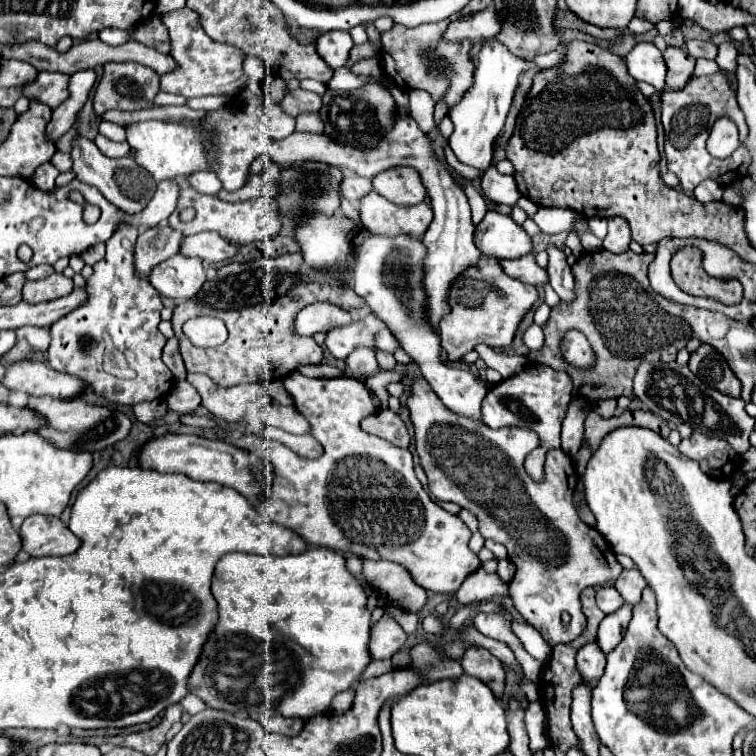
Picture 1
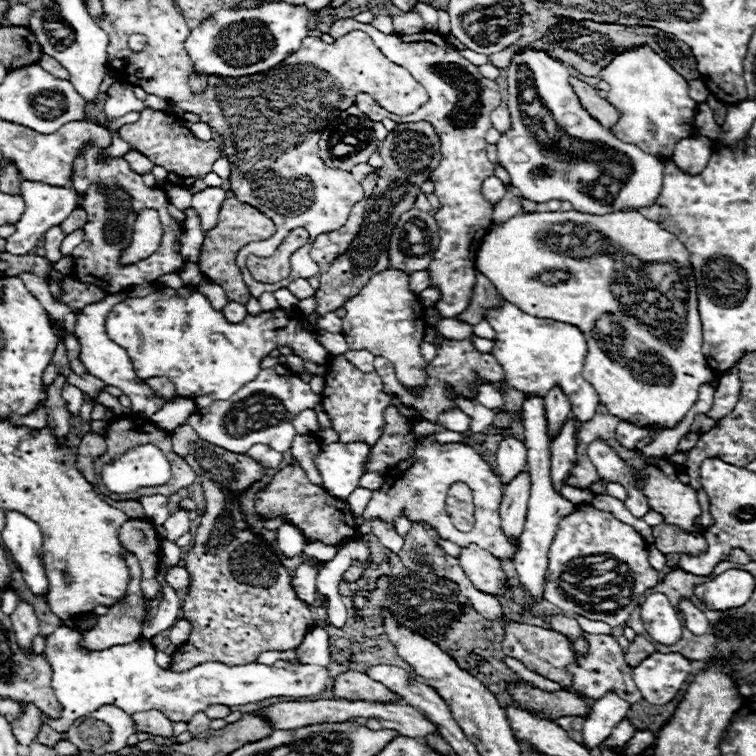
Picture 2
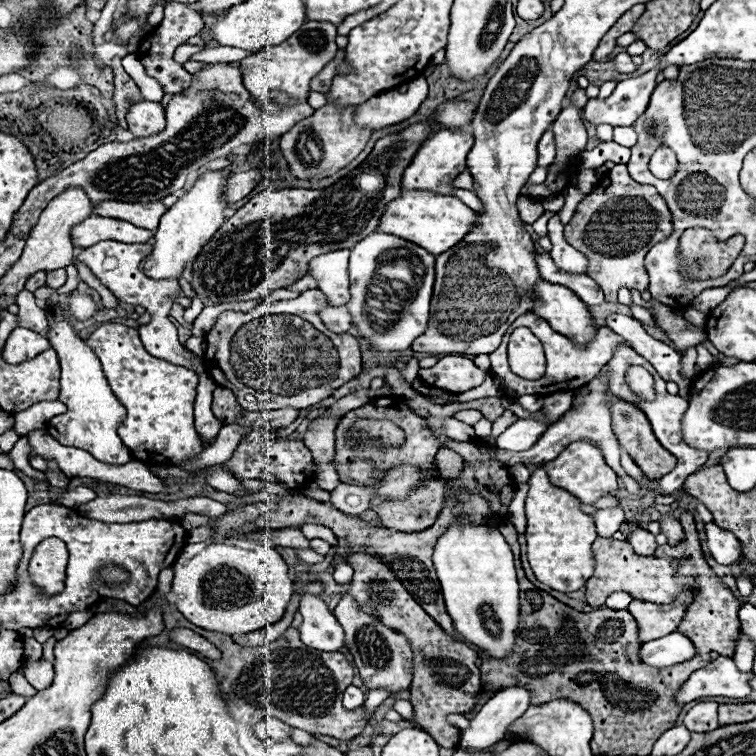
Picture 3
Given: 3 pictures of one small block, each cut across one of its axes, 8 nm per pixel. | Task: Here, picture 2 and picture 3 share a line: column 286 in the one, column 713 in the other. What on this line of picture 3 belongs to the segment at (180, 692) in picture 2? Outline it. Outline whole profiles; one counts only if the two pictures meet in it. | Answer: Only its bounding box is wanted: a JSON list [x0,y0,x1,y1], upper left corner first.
[676,656,752,706]

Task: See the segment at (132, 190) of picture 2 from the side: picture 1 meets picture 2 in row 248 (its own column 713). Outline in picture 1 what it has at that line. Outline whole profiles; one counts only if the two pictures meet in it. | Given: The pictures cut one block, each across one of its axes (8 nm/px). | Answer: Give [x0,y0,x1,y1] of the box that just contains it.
[662,70,750,194]

